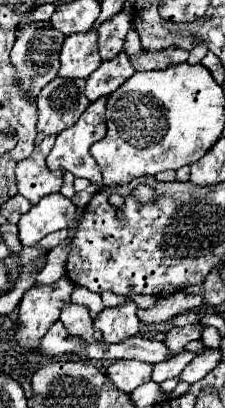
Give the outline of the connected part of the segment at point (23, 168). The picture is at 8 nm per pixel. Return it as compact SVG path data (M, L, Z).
M56 135L44 137L40 145L32 151L30 157L22 159L16 165L16 179L18 179L18 193L24 195L32 205L36 205L42 197L50 193L58 193L62 187L62 171L50 171L46 167L46 155L54 145Z

